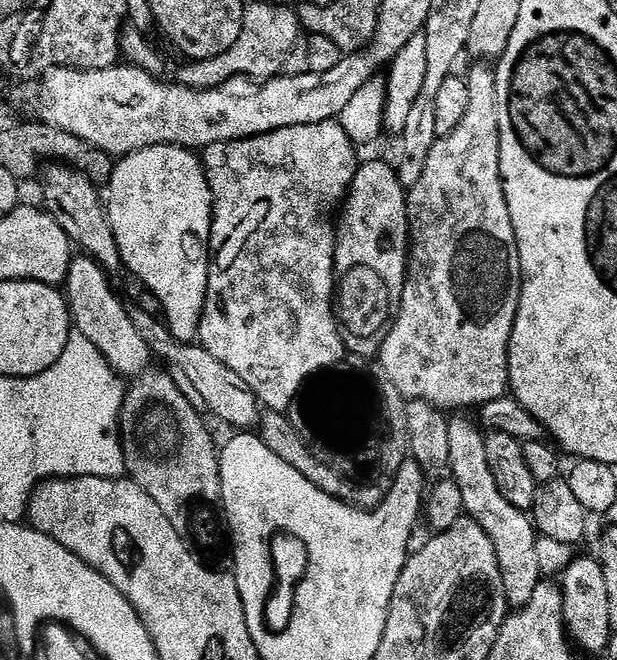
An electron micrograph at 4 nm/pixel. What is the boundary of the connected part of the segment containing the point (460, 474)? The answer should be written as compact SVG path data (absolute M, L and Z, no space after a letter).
M456 414L448 421L450 426L451 479L462 490L464 512L490 534L494 542L494 554L498 554L498 570L502 570L502 586L506 586L506 598L513 609L519 610L534 598L534 590L542 583L538 566L538 533L531 515L516 508L502 496L498 483L494 482L494 470L490 470L490 458L486 458L485 433L481 425L468 414Z

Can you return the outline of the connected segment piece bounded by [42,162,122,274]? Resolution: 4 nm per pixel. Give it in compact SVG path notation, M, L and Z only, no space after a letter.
M49 163L43 169L44 201L43 207L66 230L69 240L77 249L83 250L92 259L97 260L104 271L115 274L121 271L120 251L114 238L114 230L108 221L108 210L102 199L102 192L87 176L70 168L66 164Z

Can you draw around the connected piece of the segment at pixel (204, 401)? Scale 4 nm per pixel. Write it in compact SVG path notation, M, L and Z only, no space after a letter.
M135 306L129 307L128 313L130 322L134 322L134 326L140 337L145 340L146 346L150 346L153 357L157 361L165 360L165 362L160 362L167 365L169 369L177 368L175 371L178 375L186 378L186 382L190 382L190 386L194 386L200 404L205 409L208 407L222 423L236 428L232 430L252 430L259 425L262 405L250 390L250 386L246 386L246 382L242 382L242 378L238 378L238 374L234 374L234 370L230 370L230 366L218 362L218 358L214 358L214 354L210 354L210 350L206 350L198 342L184 344L178 338L174 338L174 334L170 334L168 325L159 315L151 316L146 309L135 308Z

